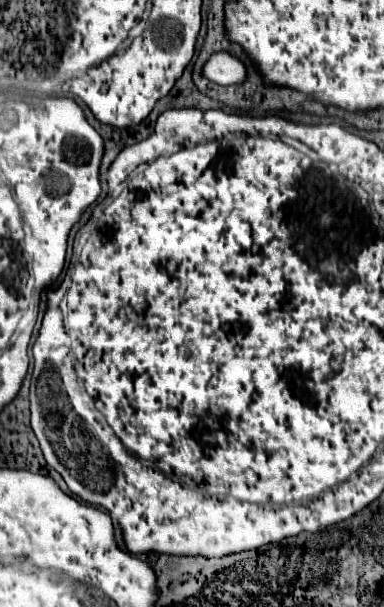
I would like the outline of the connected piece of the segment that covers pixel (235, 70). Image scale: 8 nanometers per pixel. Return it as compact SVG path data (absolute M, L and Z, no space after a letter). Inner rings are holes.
M214 53L204 65L204 77L220 85L234 85L244 81L246 67L228 53Z

